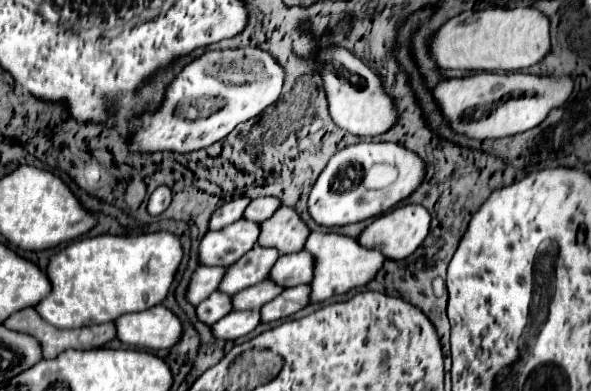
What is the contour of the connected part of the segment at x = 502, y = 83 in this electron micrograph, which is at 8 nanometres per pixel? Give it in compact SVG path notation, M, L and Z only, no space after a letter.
M476 73L462 79L444 79L432 89L432 97L456 135L470 139L498 139L528 131L544 121L552 107L560 107L572 93L570 77L536 77L526 73Z

